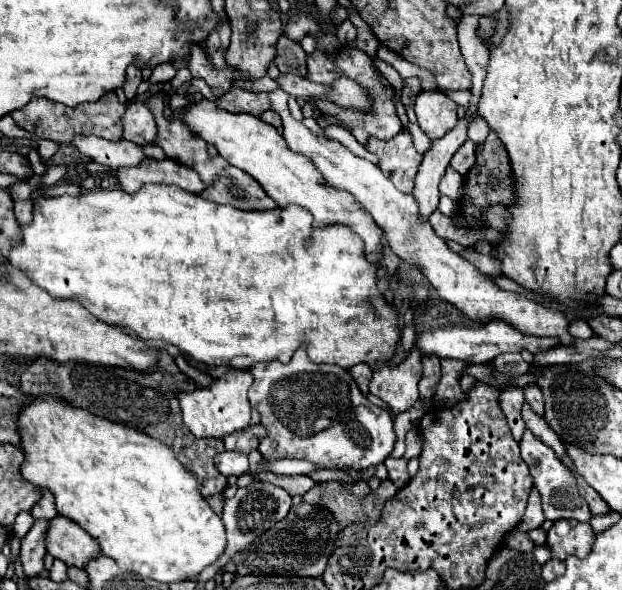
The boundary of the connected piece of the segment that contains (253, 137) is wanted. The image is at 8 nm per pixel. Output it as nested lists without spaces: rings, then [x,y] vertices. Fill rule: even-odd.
[[[200,100],[196,104],[188,104],[182,108],[184,114],[180,118],[184,124],[190,128],[192,134],[202,138],[206,144],[216,146],[218,154],[228,160],[232,166],[238,166],[246,174],[250,174],[266,192],[268,196],[278,204],[278,206],[288,206],[288,204],[298,204],[306,208],[314,216],[314,228],[324,228],[328,224],[344,224],[352,232],[356,232],[364,244],[366,244],[366,254],[382,250],[382,238],[384,232],[372,222],[370,214],[366,214],[352,194],[344,190],[334,190],[326,186],[326,180],[322,174],[312,168],[312,160],[304,154],[296,154],[288,148],[286,140],[276,132],[274,126],[268,122],[262,122],[260,118],[252,114],[232,114],[226,110],[220,110],[214,102],[210,100]]]

